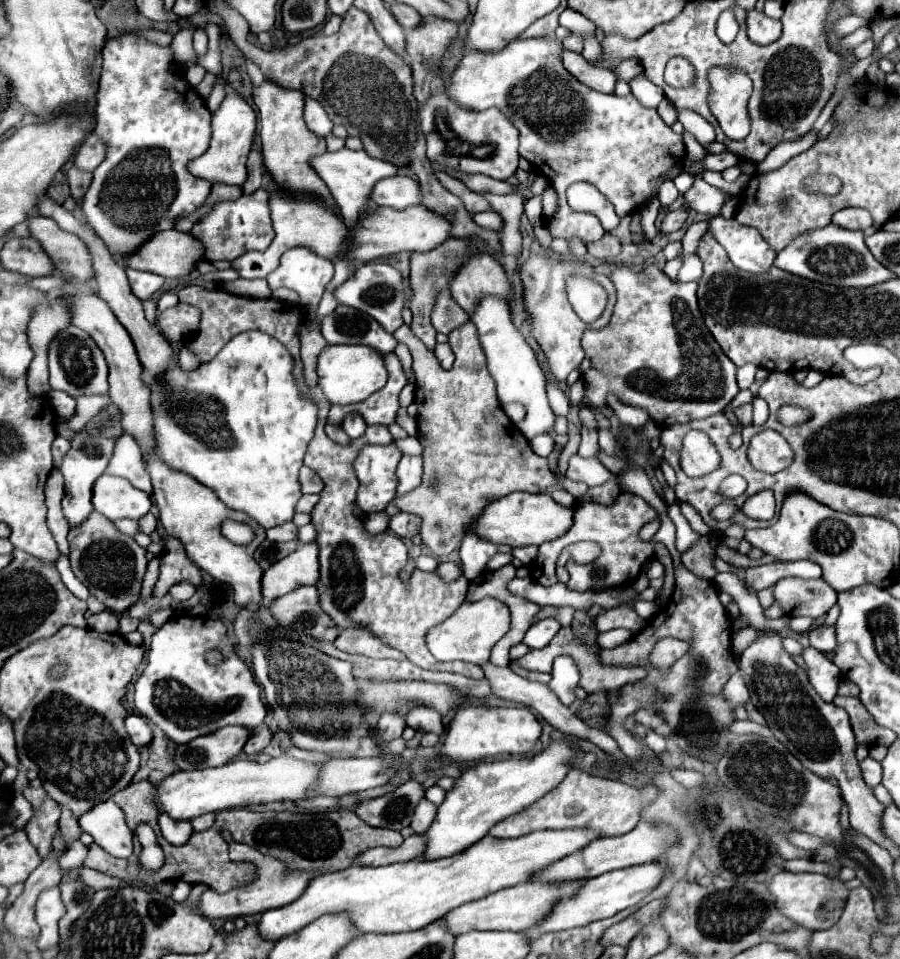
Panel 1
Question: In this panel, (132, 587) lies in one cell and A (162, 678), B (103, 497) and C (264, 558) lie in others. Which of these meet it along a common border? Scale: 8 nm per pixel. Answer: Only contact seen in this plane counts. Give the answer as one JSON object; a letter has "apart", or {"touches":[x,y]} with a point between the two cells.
{"A":"apart","B":{"touches":[103,515]},"C":"apart"}

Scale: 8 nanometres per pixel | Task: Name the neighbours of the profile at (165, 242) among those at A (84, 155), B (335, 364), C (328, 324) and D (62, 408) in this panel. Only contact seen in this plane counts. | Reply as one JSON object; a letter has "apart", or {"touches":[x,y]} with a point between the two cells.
{"A":"apart","B":"apart","C":"apart","D":"apart"}

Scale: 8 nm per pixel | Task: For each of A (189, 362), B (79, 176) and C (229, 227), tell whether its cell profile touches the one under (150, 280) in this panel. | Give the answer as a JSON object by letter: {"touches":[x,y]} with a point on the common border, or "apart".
{"A":"apart","B":"apart","C":"apart"}

